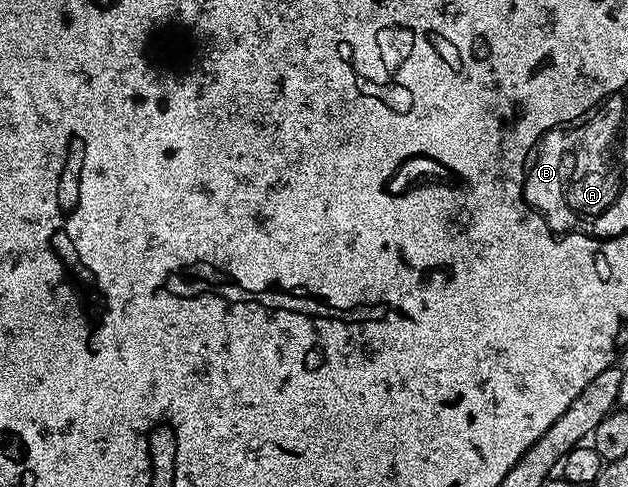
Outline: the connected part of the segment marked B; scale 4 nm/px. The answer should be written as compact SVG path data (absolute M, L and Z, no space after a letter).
M576 115L567 117L563 121L557 121L546 128L536 130L536 135L530 140L526 147L526 156L522 160L522 208L526 212L537 218L542 218L548 222L548 226L556 230L566 230L570 232L576 228L582 220L576 220L568 210L564 210L564 192L572 188L564 188L566 184L576 182L576 172L578 172L578 158L582 150L596 150L594 146L586 146L586 132Z

